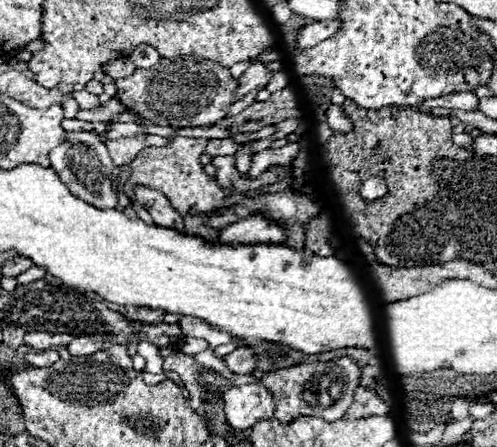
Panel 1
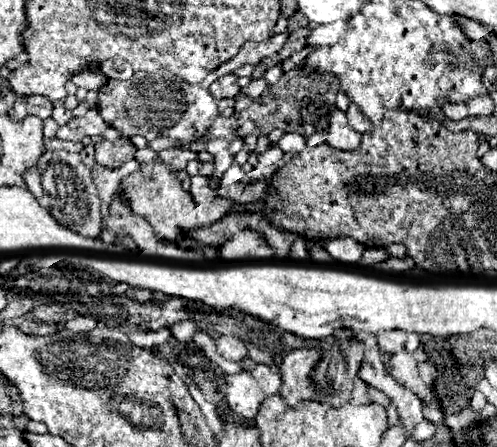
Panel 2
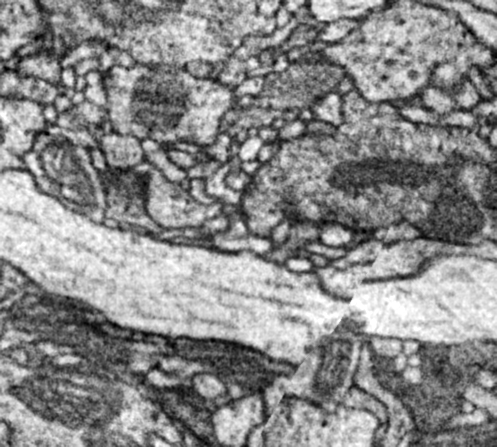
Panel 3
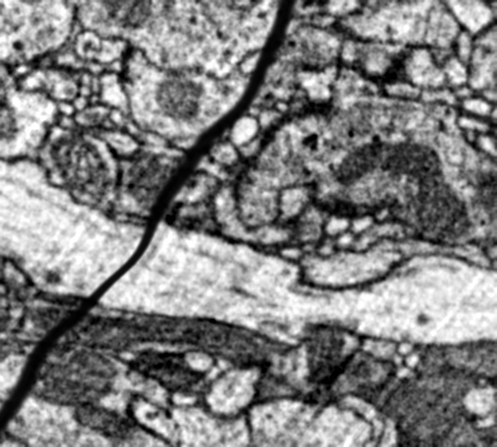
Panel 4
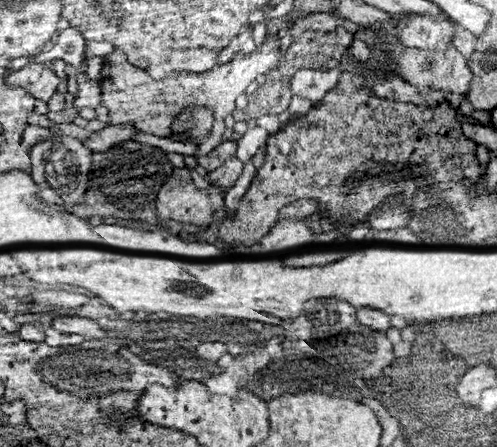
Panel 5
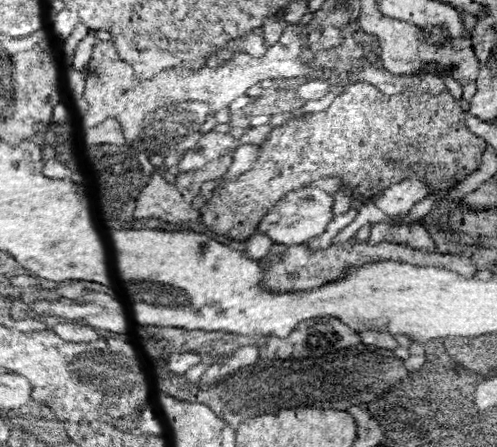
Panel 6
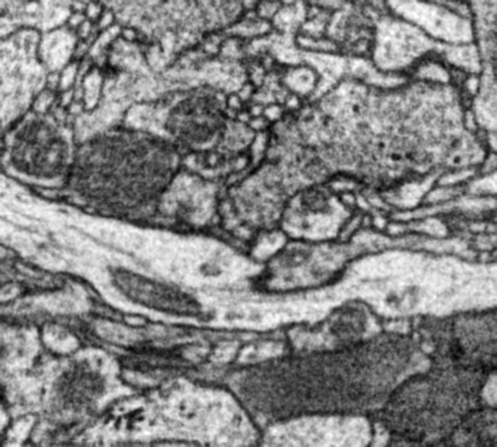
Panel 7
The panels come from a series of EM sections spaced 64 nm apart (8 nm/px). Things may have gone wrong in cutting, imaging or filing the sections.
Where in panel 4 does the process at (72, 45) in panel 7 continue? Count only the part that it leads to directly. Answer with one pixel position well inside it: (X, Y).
(52, 80)

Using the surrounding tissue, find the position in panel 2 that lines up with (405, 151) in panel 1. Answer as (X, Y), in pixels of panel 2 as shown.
(433, 167)

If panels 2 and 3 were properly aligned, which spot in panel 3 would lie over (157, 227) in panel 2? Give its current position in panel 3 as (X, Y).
(162, 221)

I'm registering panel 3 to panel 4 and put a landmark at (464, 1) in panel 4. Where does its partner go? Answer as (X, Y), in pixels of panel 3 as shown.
(472, 12)

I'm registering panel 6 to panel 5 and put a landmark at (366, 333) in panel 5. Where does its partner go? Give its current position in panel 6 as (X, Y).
(367, 358)

